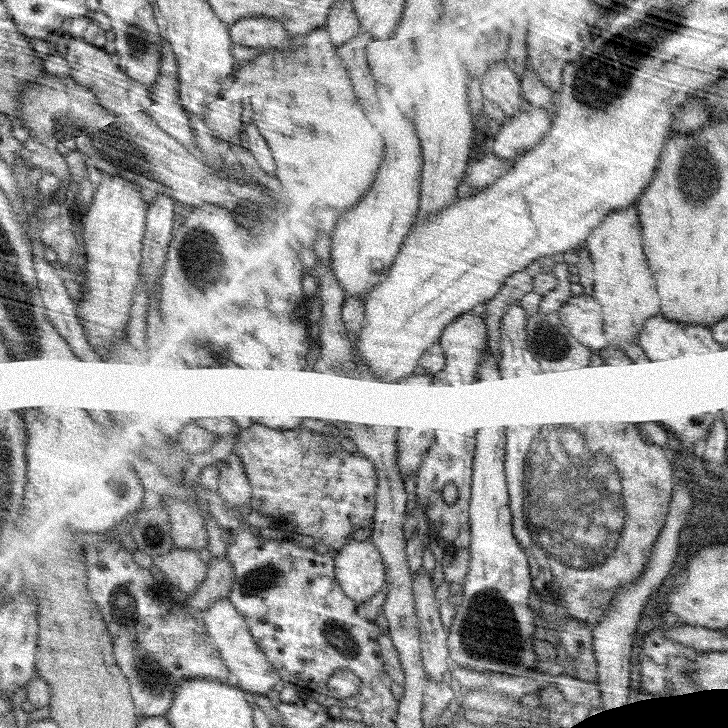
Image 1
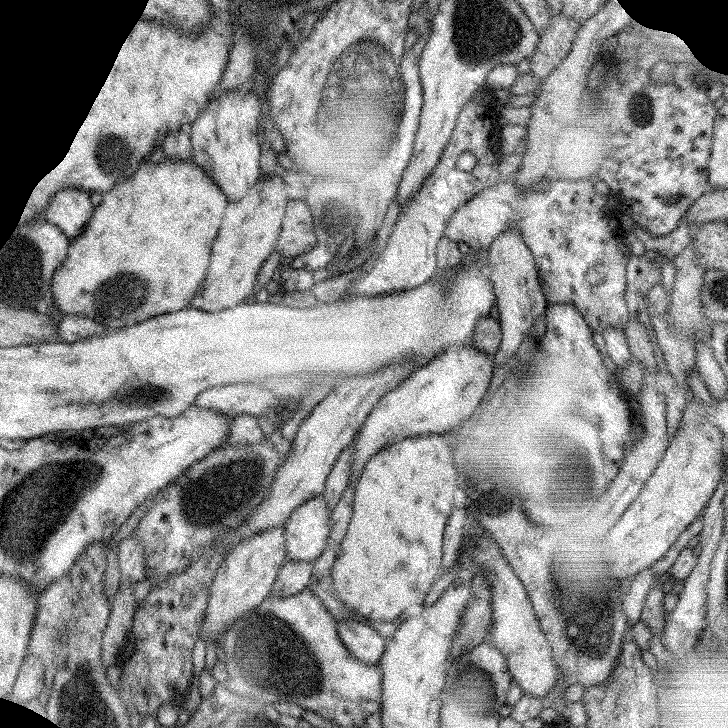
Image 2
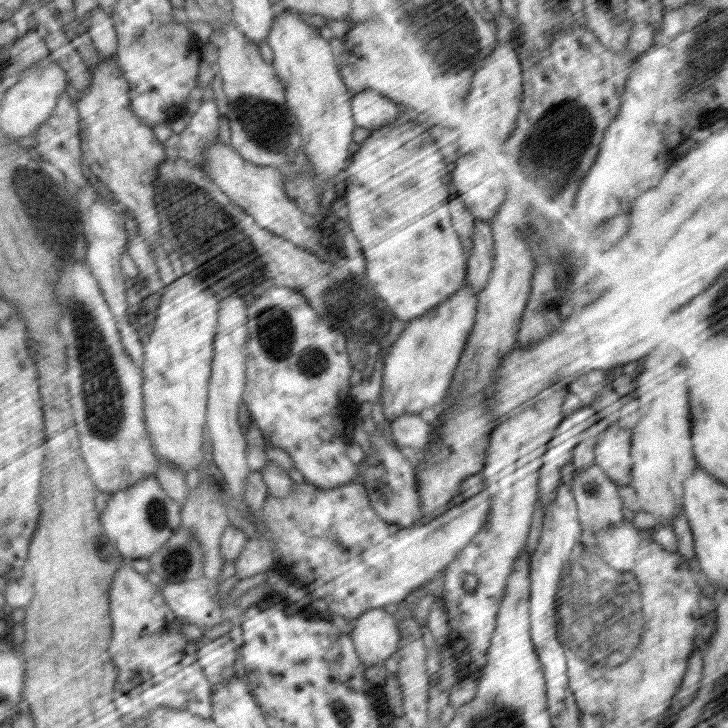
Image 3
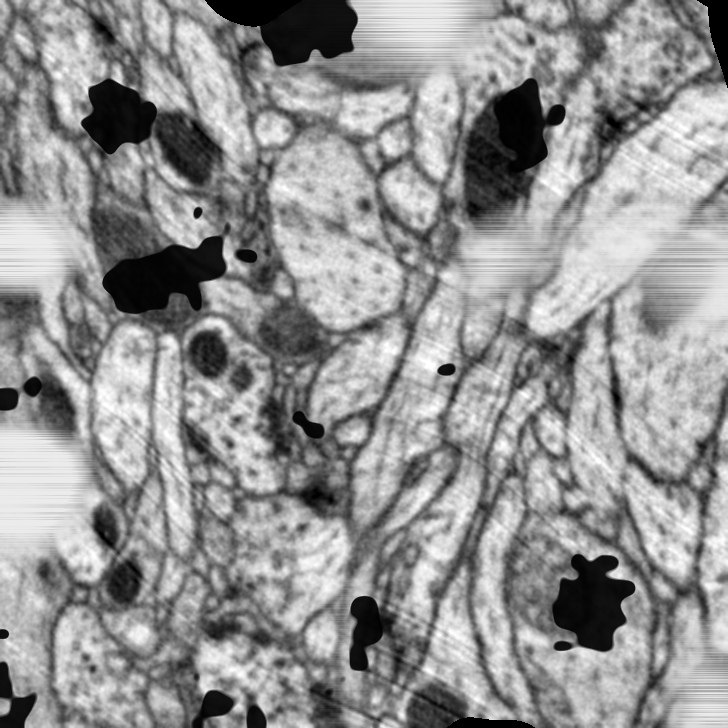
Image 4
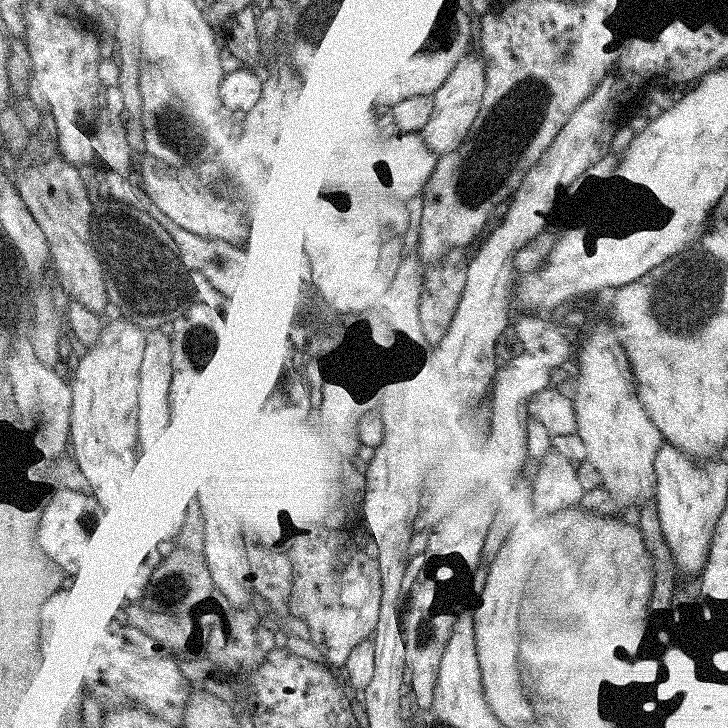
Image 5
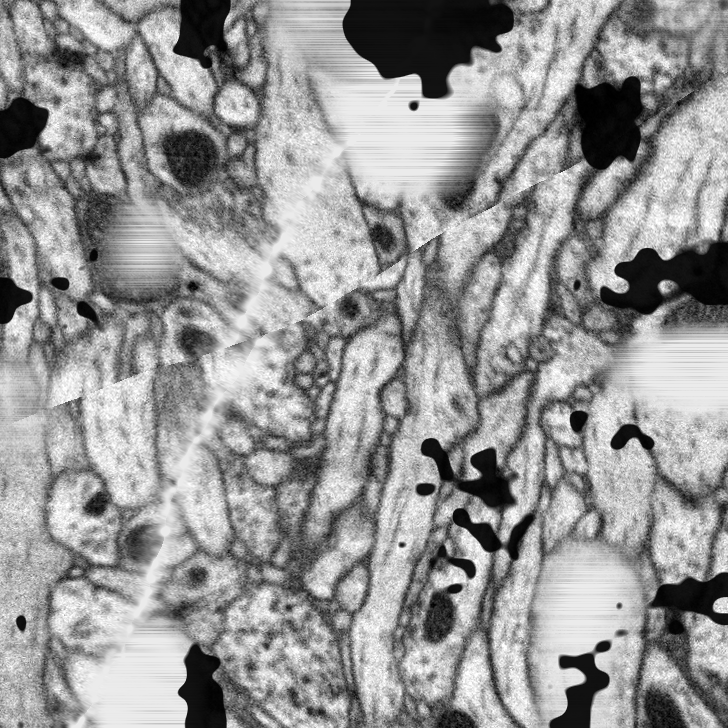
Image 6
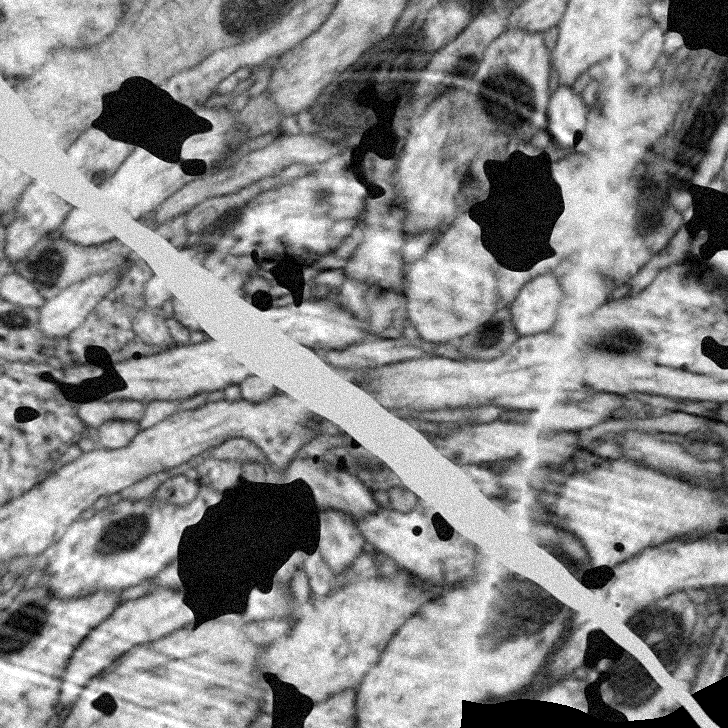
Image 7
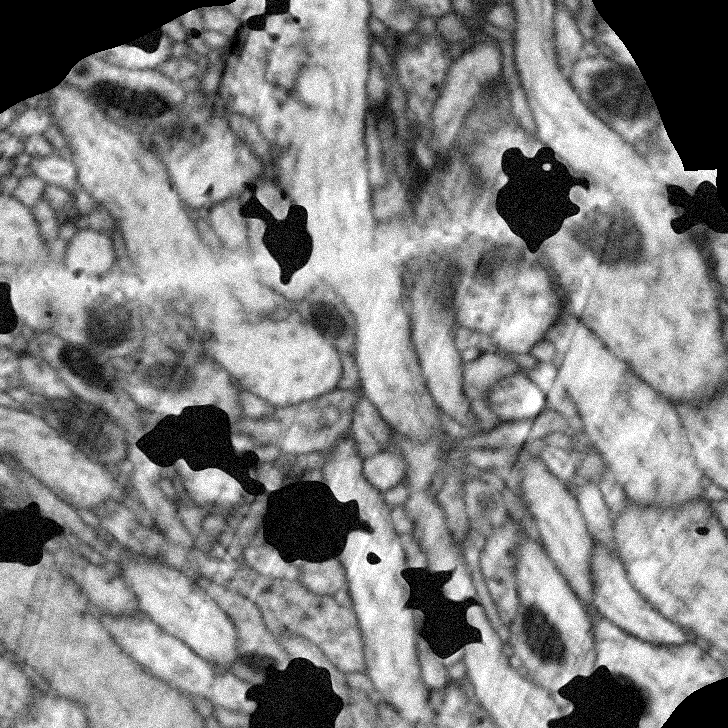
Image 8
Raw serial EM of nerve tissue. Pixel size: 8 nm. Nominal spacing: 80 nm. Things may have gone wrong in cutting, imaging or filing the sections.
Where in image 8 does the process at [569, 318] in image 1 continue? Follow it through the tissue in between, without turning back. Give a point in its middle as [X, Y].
[515, 398]

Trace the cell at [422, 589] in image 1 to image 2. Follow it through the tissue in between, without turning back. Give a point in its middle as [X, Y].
[555, 44]

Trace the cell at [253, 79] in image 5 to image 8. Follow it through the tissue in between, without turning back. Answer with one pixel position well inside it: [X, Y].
[89, 253]

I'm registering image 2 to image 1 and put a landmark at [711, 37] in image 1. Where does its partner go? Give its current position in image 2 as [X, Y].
[28, 374]

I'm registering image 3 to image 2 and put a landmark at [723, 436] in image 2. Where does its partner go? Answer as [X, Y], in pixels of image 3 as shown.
[157, 440]

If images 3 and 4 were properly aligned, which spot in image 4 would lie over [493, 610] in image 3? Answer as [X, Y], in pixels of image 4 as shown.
[436, 578]

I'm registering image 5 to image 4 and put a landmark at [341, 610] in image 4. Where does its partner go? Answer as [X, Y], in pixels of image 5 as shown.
[379, 650]

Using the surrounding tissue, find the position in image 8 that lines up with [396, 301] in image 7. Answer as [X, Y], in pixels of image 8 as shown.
[307, 408]

